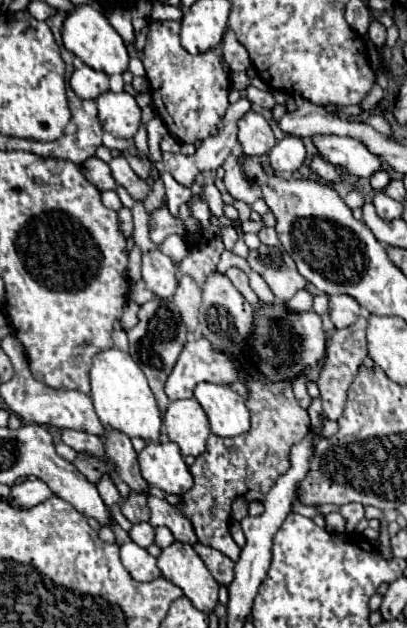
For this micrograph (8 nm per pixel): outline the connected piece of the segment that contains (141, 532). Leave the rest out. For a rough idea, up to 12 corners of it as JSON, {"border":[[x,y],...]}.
{"border":[[149,523],[133,525],[129,537],[143,549],[155,543]]}

